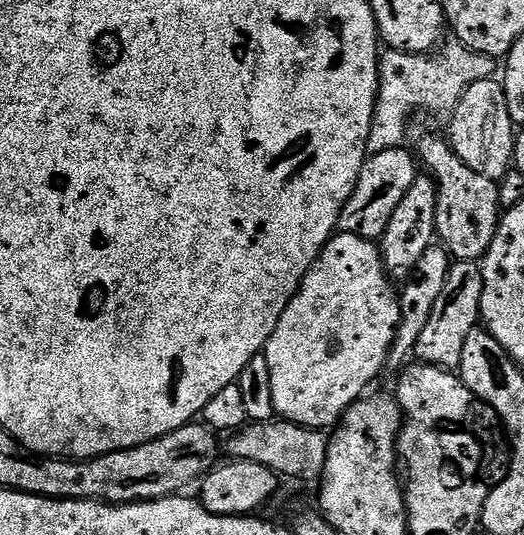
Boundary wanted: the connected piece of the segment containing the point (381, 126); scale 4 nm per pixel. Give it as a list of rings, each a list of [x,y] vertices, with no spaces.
[[[457,39],[448,41],[429,53],[386,49],[381,54],[378,62],[378,106],[374,112],[372,131],[368,135],[367,154],[403,148],[407,144],[406,132],[410,129],[410,120],[417,113],[435,113],[438,117],[449,118],[468,87],[478,80],[495,76],[495,58],[472,51]]]

